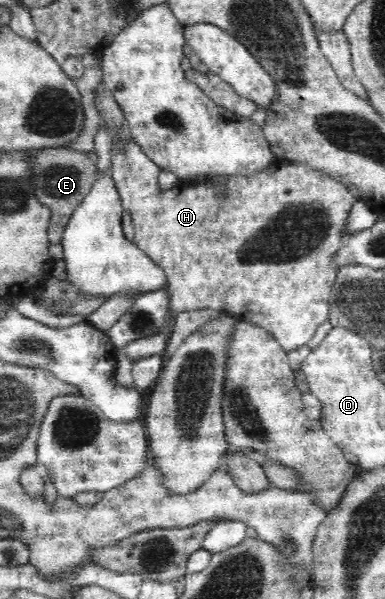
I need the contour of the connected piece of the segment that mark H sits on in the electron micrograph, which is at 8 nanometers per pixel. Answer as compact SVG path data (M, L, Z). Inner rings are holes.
M123 122L123 132L117 134L117 140L111 152L111 175L115 181L117 192L122 200L124 211L129 213L134 224L134 238L132 241L149 258L162 269L168 280L167 289L169 291L170 303L166 315L168 324L175 318L179 312L193 312L193 310L202 310L203 308L212 308L220 313L228 313L229 316L236 316L238 321L252 322L264 328L281 345L286 352L306 345L315 334L315 330L329 320L329 296L331 296L333 284L337 276L337 265L335 265L335 254L341 250L342 240L344 238L345 221L349 217L349 212L353 204L357 202L357 197L348 189L348 187L328 176L325 176L318 170L313 170L304 164L295 164L289 162L283 156L277 158L268 171L259 172L253 176L241 175L221 175L220 182L224 184L224 193L217 197L217 187L213 181L207 181L203 184L185 183L183 179L177 179L171 190L161 189L157 176L160 168L143 152L143 149L133 142L129 128L126 122Z

